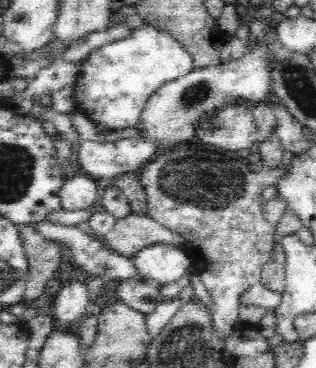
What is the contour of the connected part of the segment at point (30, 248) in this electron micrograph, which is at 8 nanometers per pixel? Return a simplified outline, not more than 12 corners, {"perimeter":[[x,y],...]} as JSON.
{"perimeter":[[28,224],[23,239],[28,277],[22,303],[36,301],[60,267],[56,242]]}

